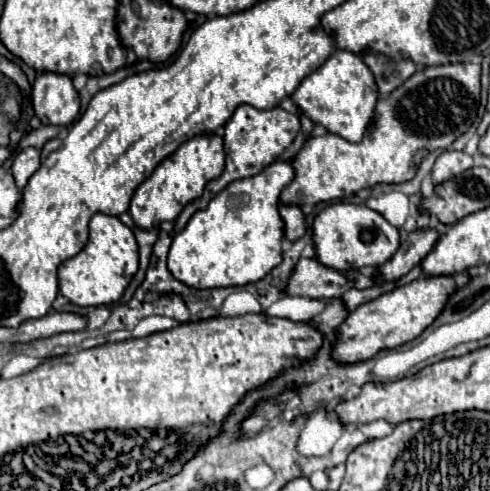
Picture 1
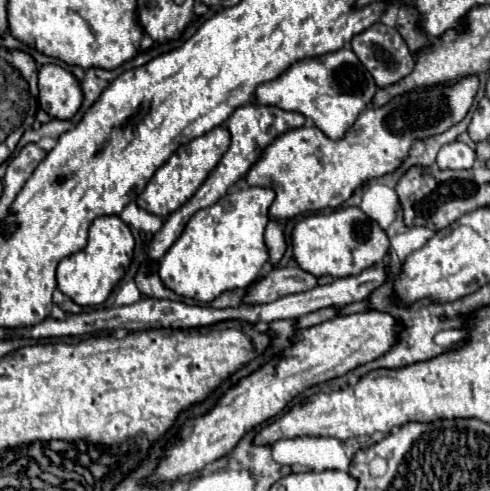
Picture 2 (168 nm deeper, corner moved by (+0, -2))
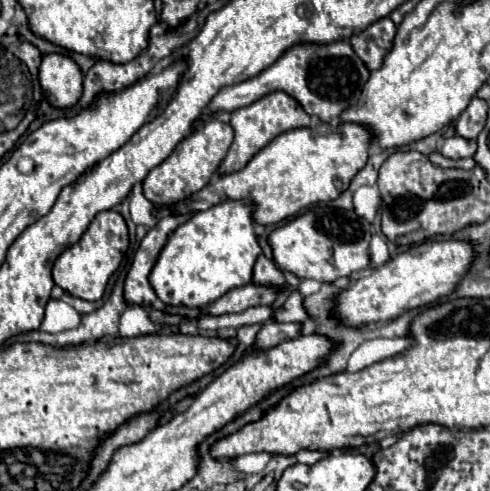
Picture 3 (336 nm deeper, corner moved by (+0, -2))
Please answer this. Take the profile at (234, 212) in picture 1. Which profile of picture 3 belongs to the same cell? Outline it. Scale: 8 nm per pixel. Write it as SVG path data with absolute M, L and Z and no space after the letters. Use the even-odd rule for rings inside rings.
M226 200L206 212L196 212L166 240L150 272L150 284L158 298L170 306L202 308L232 288L250 284L252 268L260 254L254 234L254 204L250 200Z

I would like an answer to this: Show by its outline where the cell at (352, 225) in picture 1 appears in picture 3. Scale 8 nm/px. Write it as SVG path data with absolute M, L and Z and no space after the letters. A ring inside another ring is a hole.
M328 206L308 210L270 232L268 244L272 248L272 260L282 272L290 272L298 278L314 278L318 282L334 282L338 276L350 276L370 264L370 224L356 216L354 210Z

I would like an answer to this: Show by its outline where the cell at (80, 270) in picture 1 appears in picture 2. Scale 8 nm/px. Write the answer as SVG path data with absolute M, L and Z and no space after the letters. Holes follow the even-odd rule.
M98 216L90 226L88 246L84 254L72 254L60 260L56 270L58 290L74 300L78 306L100 306L106 302L114 286L130 268L134 252L134 236L118 216Z

